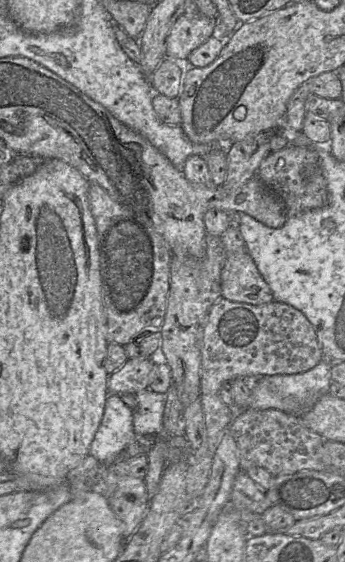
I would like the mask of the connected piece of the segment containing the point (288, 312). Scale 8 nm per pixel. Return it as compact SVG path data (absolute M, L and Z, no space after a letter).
M220 298L210 309L201 340L201 392L205 437L201 446L192 451L188 447L186 495L189 503L195 501L203 491L210 474L214 454L223 433L233 420L232 408L225 405L219 392L222 385L236 378L257 378L266 375L297 374L315 367L323 359L316 332L305 315L296 308L282 302L271 301L255 306Z

